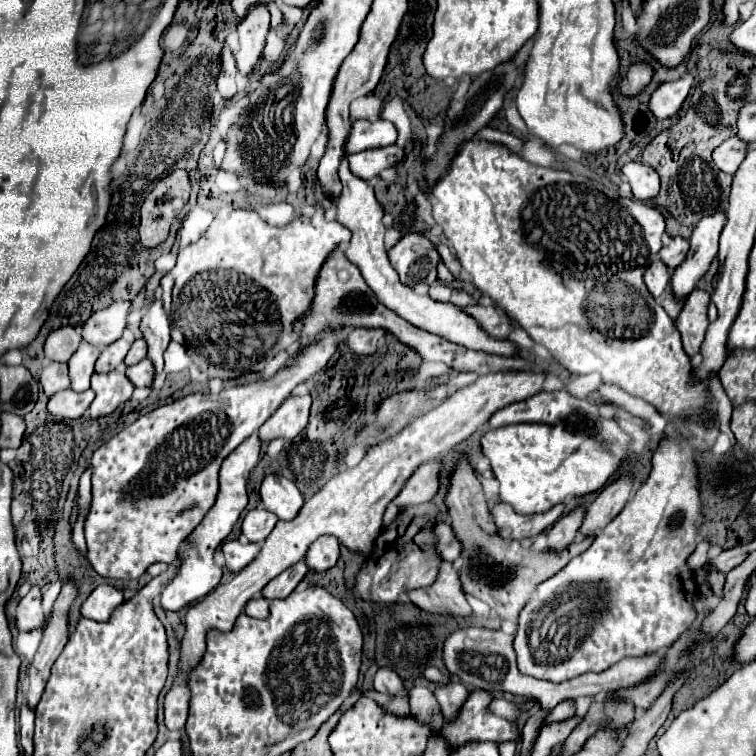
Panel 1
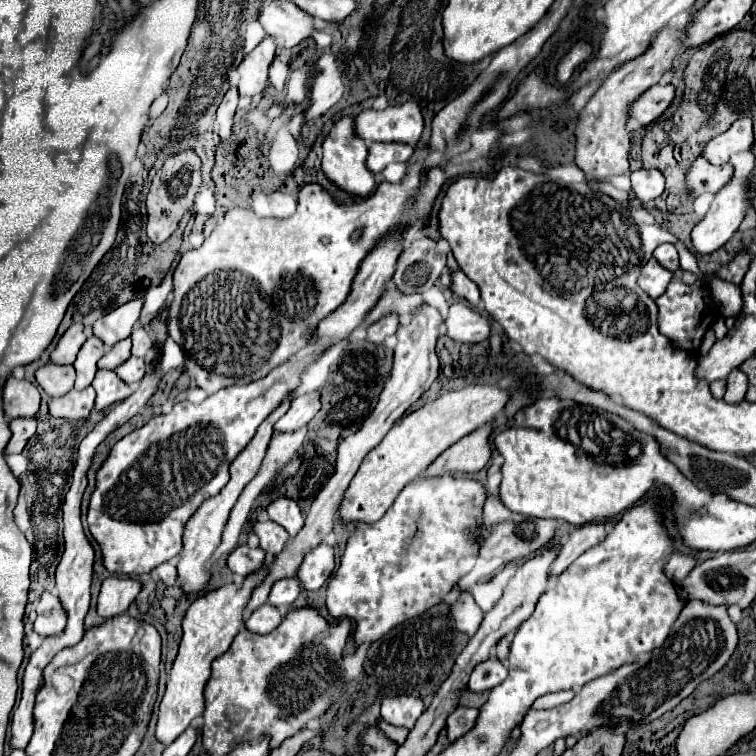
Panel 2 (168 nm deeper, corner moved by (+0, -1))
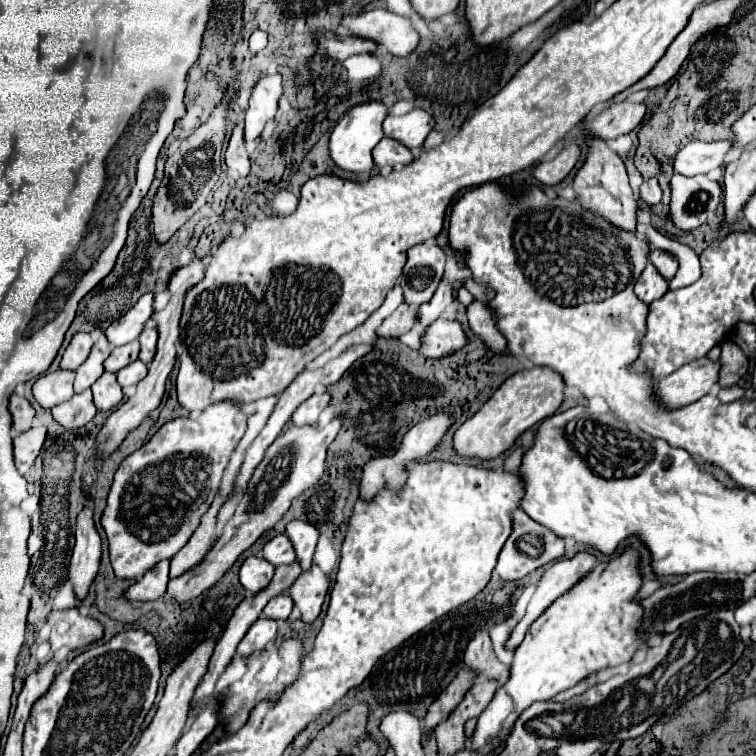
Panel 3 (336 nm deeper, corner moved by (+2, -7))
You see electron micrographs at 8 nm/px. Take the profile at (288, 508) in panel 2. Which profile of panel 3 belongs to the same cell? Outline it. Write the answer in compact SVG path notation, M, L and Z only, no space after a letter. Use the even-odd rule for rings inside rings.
M292 520L286 526L286 534L294 544L294 550L296 550L296 556L300 560L302 572L310 570L312 568L312 556L314 556L318 536L320 536L318 528L308 524L308 522L302 522L302 520Z

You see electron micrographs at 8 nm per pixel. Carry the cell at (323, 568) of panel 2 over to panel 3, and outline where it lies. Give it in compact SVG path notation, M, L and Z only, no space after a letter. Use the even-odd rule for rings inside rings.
M314 564L312 570L302 572L298 576L298 580L294 580L294 584L290 586L288 594L294 600L294 604L300 610L300 618L304 624L312 624L320 612L322 612L322 604L326 600L328 594L328 578L320 572L320 568Z

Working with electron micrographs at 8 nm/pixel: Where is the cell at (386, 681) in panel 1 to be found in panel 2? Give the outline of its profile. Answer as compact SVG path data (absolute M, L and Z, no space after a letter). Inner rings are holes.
M384 696L382 700L382 718L394 726L414 728L416 720L424 712L424 702L414 696Z

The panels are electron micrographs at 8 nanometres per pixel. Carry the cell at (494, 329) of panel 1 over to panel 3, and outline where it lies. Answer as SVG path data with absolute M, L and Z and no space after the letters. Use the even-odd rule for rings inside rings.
M438 320L430 324L430 330L422 334L420 338L420 348L418 352L426 358L444 358L448 354L454 354L466 344L466 336L462 332L460 322L448 322L448 320Z

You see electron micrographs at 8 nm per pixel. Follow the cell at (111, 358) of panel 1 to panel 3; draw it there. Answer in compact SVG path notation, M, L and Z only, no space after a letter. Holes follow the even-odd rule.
M134 340L134 342L130 342L130 344L124 344L124 346L114 348L114 350L112 350L112 354L106 358L104 368L106 368L108 372L118 372L118 370L122 370L124 366L128 366L130 362L134 362L134 360L138 358L138 350L140 350L138 340Z

